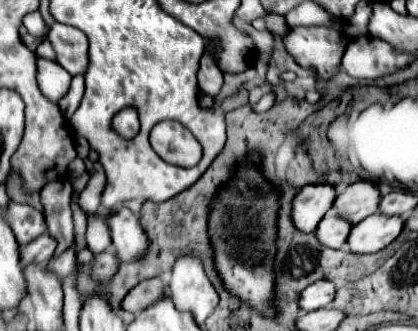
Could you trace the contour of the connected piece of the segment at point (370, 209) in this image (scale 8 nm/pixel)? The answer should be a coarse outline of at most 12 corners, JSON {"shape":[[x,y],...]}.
{"shape":[[358,180],[336,196],[336,212],[358,224],[378,212],[380,190]]}

